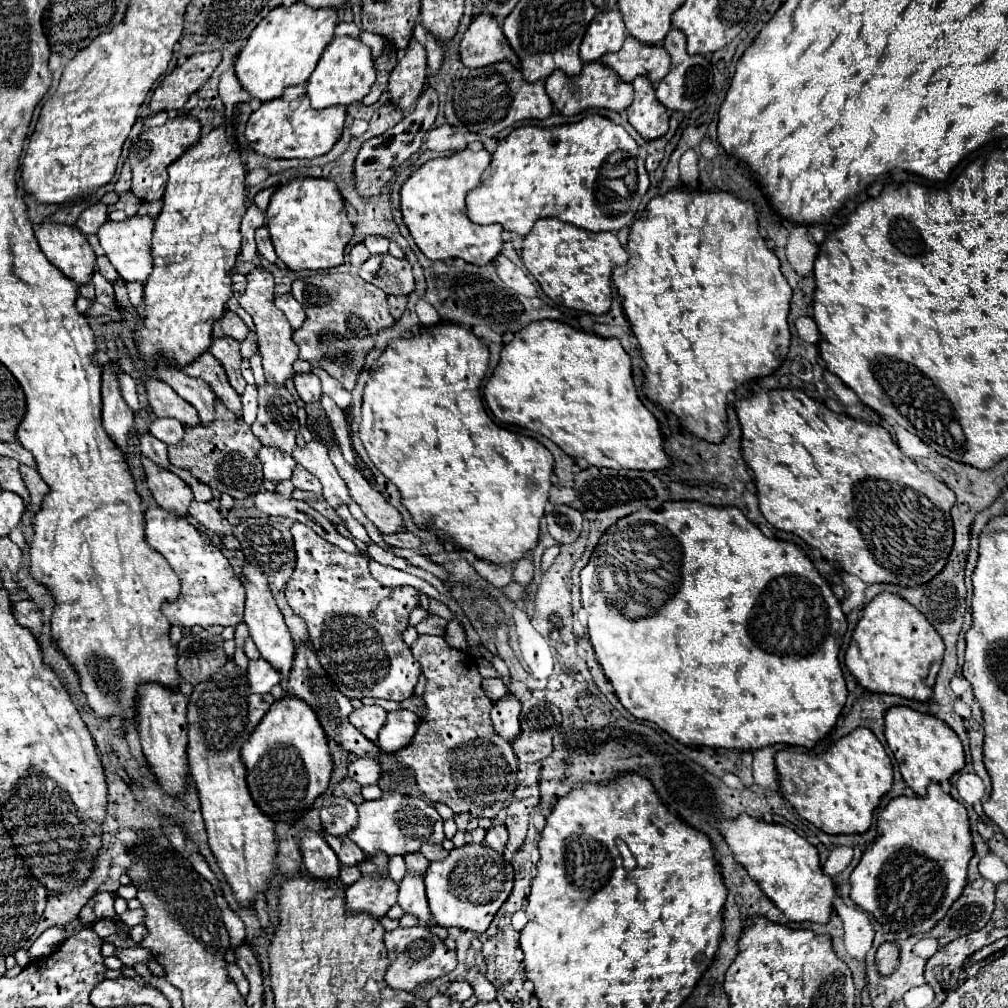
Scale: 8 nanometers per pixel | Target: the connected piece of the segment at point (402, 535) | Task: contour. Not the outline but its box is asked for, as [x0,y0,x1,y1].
[384,531,422,551]

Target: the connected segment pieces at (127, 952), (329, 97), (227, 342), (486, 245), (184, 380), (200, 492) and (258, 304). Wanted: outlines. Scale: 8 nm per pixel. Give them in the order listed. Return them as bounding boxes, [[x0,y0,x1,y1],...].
[[116,947,156,967],[306,35,376,109],[210,337,247,395],[400,149,502,265],[156,363,216,427],[170,465,212,501],[240,269,298,385]]

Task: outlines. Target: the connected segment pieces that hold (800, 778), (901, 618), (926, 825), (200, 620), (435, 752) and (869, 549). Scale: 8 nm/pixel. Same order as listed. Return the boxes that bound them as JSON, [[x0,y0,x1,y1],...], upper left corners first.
[[776,727,892,833],[844,591,944,701],[850,781,972,933],[144,507,244,627],[394,635,518,819],[734,389,956,587]]

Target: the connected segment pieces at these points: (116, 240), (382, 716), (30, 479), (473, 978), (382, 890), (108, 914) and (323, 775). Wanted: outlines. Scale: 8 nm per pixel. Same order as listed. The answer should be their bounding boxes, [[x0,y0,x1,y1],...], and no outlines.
[[98,217,154,283],[350,705,386,741],[20,465,50,505],[466,969,496,1003],[346,877,398,919],[80,891,118,923],[242,697,332,823]]

